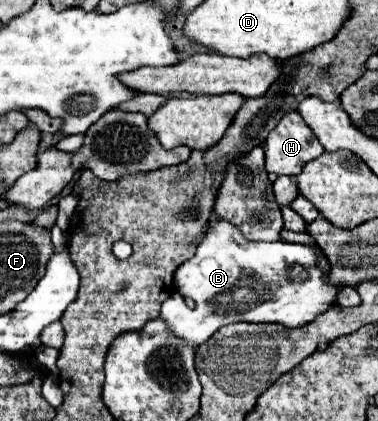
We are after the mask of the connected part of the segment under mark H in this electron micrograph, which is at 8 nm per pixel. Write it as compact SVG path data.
M288 113L268 133L264 143L266 171L274 175L298 175L304 165L324 153L318 137L304 123L300 113Z

